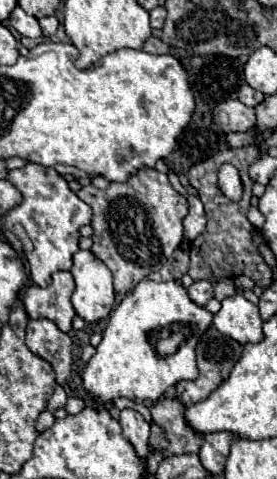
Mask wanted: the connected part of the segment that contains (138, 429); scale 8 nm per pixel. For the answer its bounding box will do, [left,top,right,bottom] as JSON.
[119,409,149,457]

